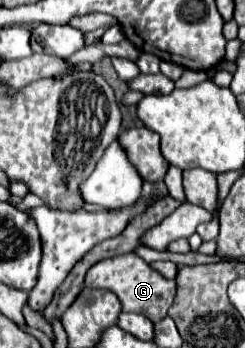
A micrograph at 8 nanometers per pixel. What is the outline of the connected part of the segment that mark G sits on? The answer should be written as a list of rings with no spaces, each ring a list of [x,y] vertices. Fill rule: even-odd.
[[[125,253],[125,255],[109,257],[109,259],[95,263],[85,275],[85,287],[113,291],[121,299],[123,311],[145,315],[153,323],[167,317],[167,311],[173,305],[173,299],[175,299],[175,293],[177,293],[177,285],[175,285],[173,279],[165,279],[161,273],[153,271],[135,253]]]

